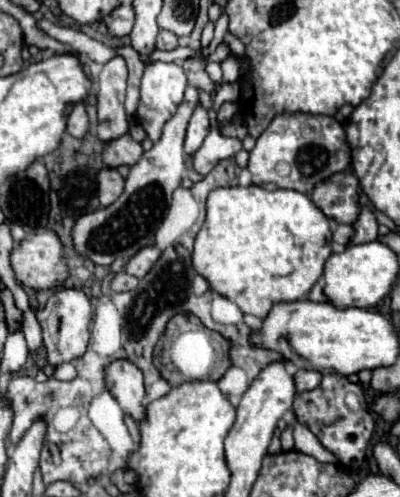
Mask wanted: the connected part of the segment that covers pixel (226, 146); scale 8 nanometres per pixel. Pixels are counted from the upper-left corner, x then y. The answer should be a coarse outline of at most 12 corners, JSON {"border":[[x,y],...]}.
{"border":[[214,126],[194,156],[194,170],[208,174],[220,160],[242,150]]}

